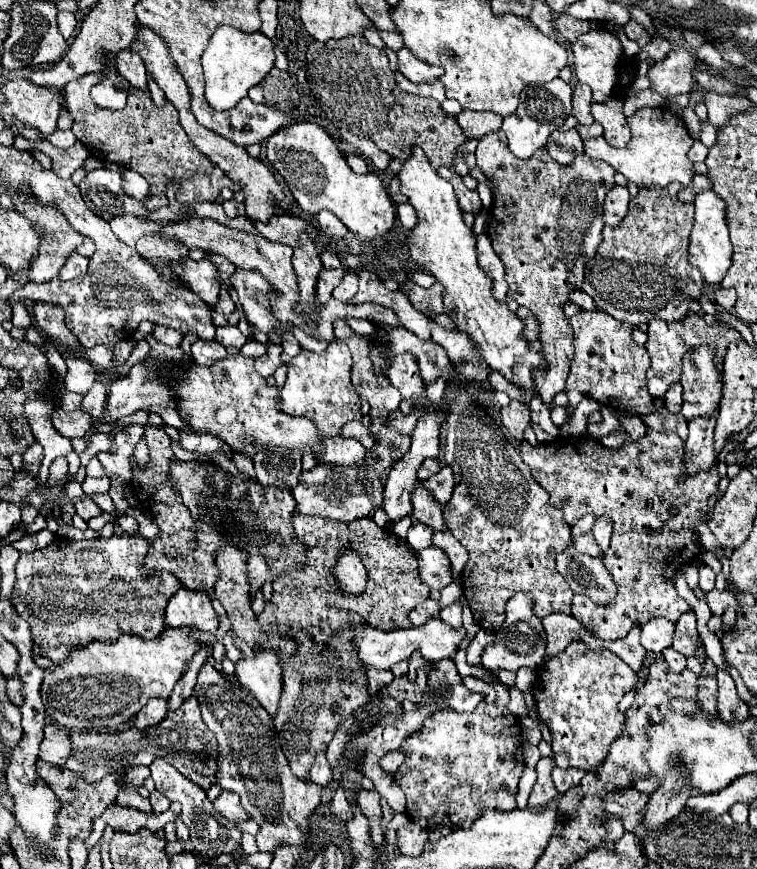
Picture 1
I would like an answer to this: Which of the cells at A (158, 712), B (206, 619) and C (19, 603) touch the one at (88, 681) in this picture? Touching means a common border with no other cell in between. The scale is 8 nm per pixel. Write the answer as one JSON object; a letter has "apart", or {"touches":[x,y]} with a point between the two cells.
{"A":{"touches":[146,703]},"B":{"touches":[179,626]},"C":{"touches":[111,640]}}

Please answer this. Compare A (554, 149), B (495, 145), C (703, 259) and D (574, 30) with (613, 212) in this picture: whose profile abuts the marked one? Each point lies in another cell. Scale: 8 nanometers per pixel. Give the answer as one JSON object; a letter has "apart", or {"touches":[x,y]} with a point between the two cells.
{"A":"apart","B":{"touches":[603,204]},"C":"apart","D":"apart"}

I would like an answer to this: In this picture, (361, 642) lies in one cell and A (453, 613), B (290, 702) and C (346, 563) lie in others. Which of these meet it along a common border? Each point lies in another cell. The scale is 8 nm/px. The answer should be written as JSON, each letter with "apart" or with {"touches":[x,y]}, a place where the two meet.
{"A":{"touches":[448,623]},"B":{"touches":[354,631]},"C":"apart"}

